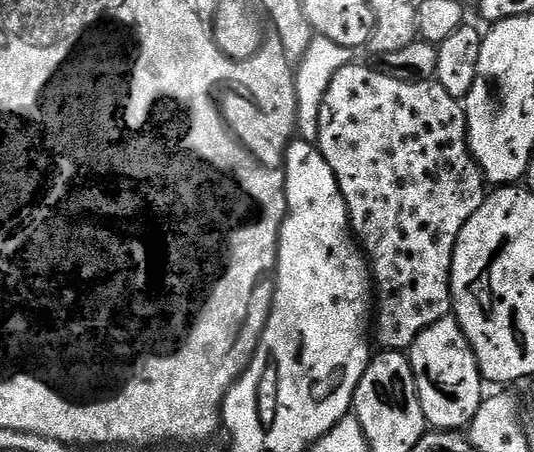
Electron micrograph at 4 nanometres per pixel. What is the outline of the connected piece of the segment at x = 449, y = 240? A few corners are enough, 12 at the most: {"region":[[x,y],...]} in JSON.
{"region":[[350,63],[319,107],[375,286],[408,351],[453,308],[487,196],[465,106]]}

